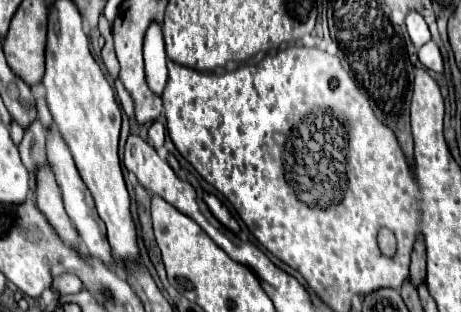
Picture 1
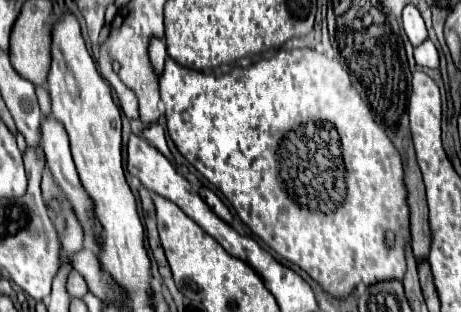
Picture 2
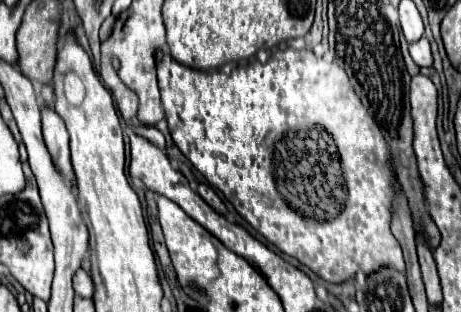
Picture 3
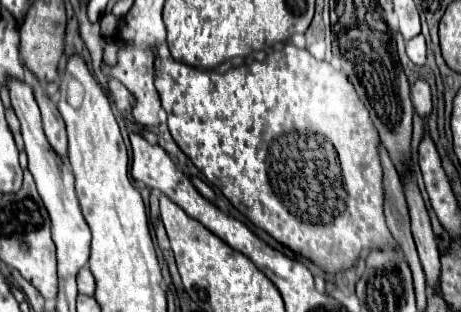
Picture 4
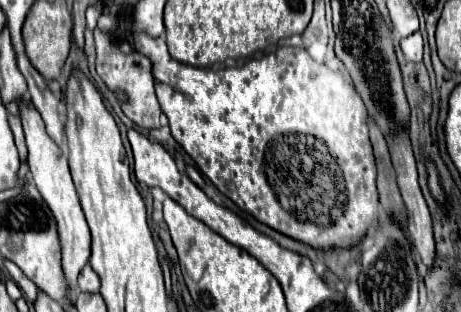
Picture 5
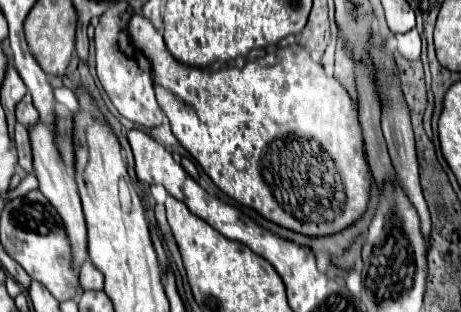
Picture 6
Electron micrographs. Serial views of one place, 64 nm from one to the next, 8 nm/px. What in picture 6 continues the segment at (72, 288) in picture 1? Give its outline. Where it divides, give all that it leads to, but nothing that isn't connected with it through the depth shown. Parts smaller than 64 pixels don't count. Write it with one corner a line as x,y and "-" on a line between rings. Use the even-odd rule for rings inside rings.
90,260
82,264
78,280
80,280
82,290
102,290
104,288
104,276
100,276
100,272
94,268

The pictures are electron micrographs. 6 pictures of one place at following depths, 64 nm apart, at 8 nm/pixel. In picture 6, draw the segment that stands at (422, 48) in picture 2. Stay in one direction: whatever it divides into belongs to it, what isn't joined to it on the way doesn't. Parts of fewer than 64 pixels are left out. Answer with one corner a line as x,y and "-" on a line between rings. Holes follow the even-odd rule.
410,30
410,32
406,32
406,34
398,34
396,40
398,40
398,52
400,52
404,58
408,58
408,60
418,60
418,58
420,58
420,48
422,48
422,44
420,44
420,34
418,34
418,30

